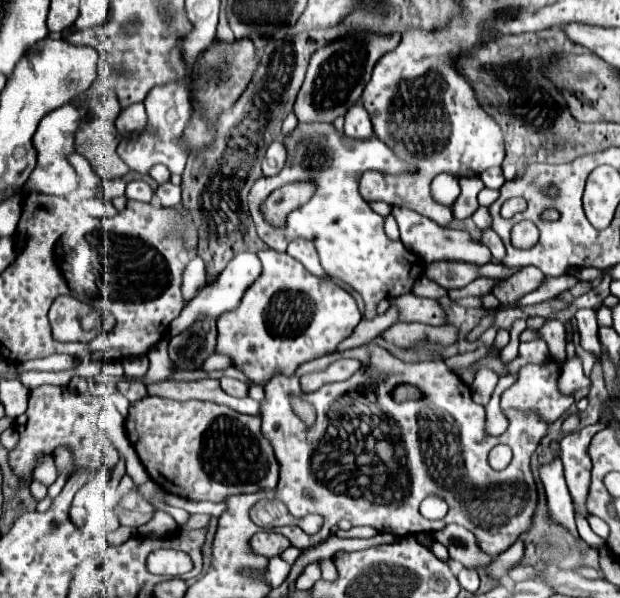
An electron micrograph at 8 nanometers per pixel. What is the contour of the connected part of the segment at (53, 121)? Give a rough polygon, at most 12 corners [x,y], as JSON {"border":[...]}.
{"border":[[80,107],[48,113],[34,137],[38,163],[24,193],[64,197],[78,187],[68,157]]}

